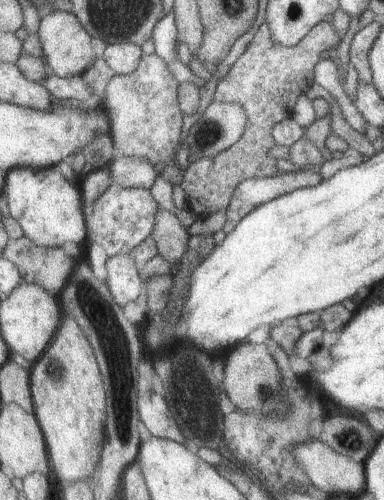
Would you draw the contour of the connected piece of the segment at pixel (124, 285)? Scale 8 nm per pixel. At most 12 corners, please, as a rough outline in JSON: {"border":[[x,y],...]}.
{"border":[[127,256],[105,262],[107,286],[123,308],[145,290],[139,264]]}

